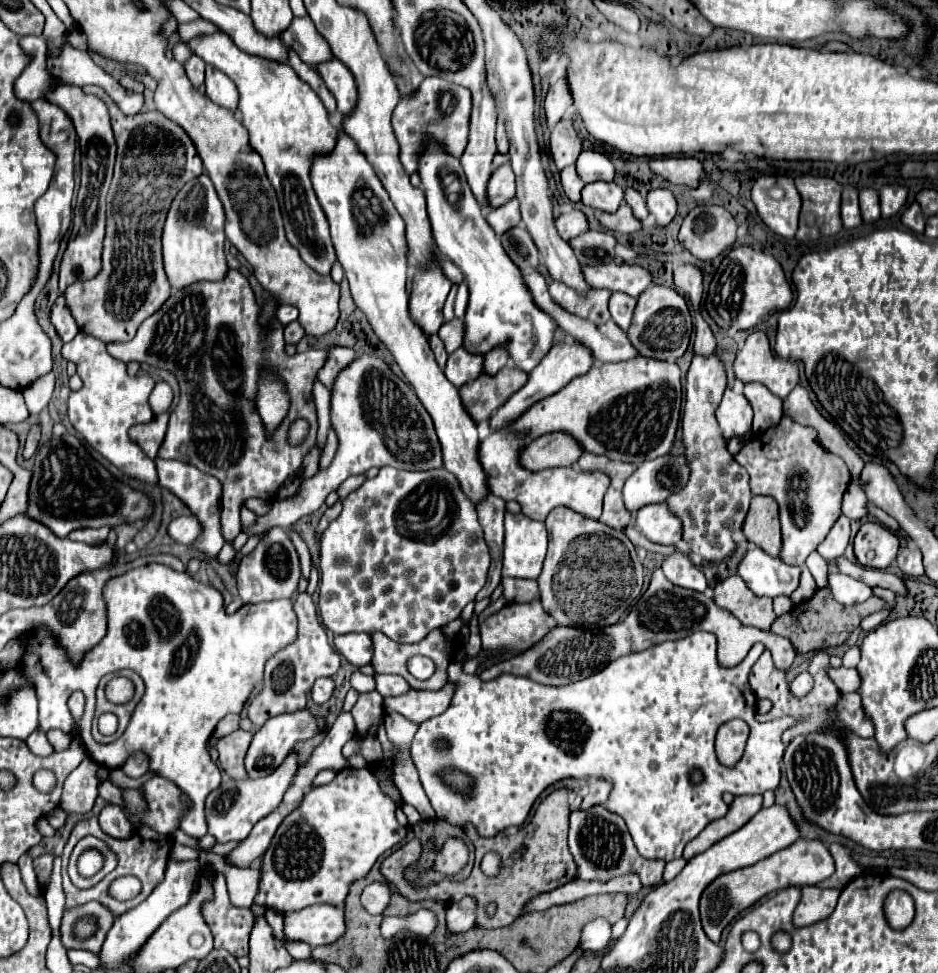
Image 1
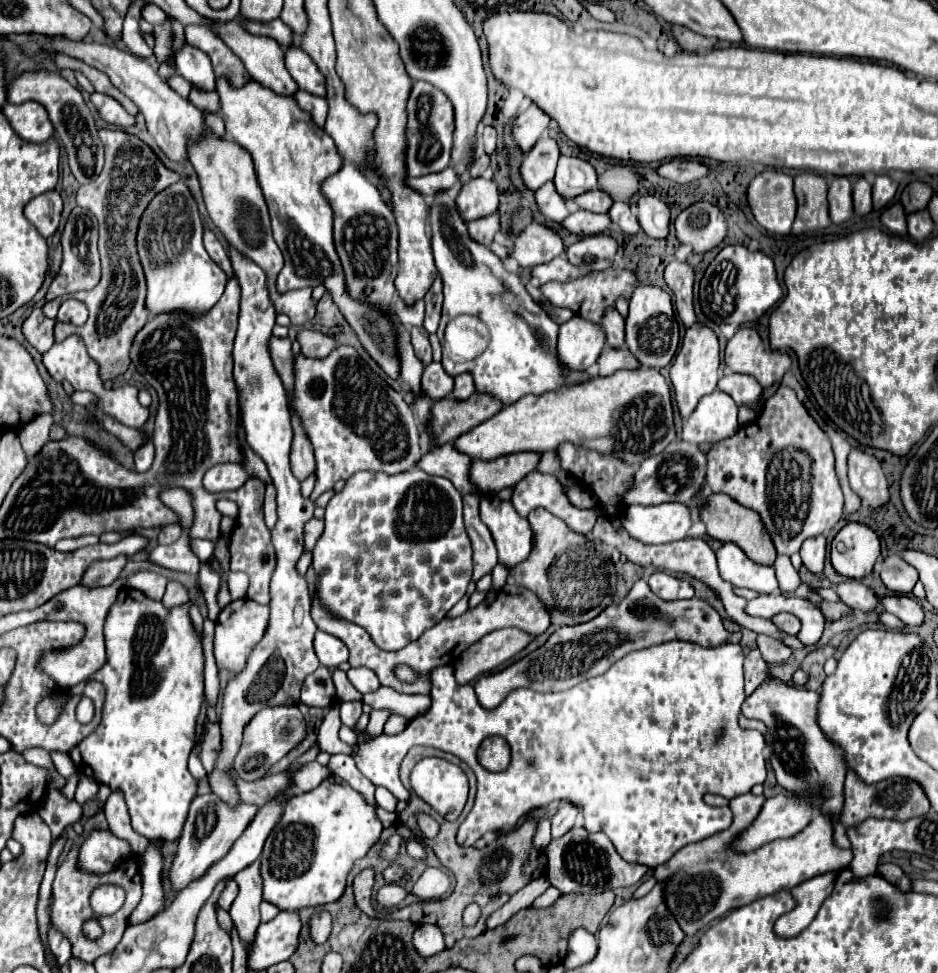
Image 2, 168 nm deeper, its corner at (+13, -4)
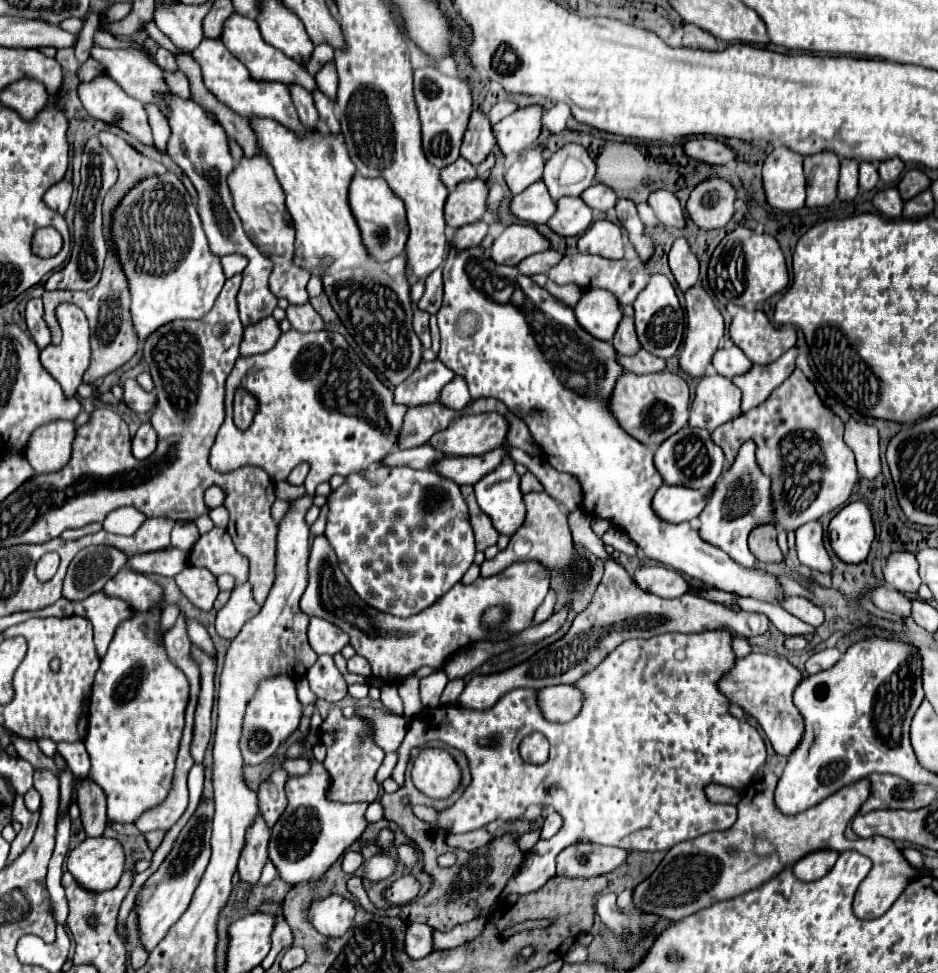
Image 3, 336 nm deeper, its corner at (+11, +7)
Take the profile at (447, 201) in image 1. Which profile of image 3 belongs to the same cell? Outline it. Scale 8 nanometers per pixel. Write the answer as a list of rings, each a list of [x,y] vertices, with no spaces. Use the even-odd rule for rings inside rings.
[[[481,247],[465,251],[451,249],[451,255],[443,267],[443,287],[443,305],[437,313],[441,329],[439,361],[443,361],[455,375],[465,379],[473,399],[495,397],[525,421],[533,441],[541,447],[543,459],[553,469],[569,473],[581,483],[583,511],[605,519],[615,527],[621,527],[647,559],[659,561],[665,567],[675,569],[691,579],[699,579],[707,587],[781,605],[787,595],[783,593],[777,575],[757,567],[747,569],[735,563],[725,551],[703,541],[687,521],[667,523],[653,511],[651,499],[663,485],[663,477],[653,463],[655,449],[639,443],[635,437],[625,433],[609,409],[609,397],[625,369],[617,361],[617,351],[609,341],[601,341],[589,335],[579,325],[573,307],[555,299],[547,289],[521,275],[517,267],[495,265]],[[465,311],[475,313],[479,321],[477,331],[469,337],[457,333],[457,319]]]

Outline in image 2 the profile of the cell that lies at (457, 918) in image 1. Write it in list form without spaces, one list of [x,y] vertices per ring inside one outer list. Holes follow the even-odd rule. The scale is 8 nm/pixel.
[[[421,924],[417,932],[413,934],[413,944],[421,956],[433,956],[441,950],[445,950],[445,938],[443,930],[435,924]]]

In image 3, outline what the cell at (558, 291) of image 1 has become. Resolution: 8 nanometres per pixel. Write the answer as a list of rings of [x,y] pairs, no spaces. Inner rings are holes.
[[[571,253],[563,255],[563,259],[549,269],[549,279],[553,279],[559,285],[565,283],[577,283],[581,289],[611,289],[615,297],[619,299],[621,305],[629,305],[635,301],[637,293],[645,289],[647,277],[645,277],[645,267],[639,259],[619,259],[611,261],[601,255],[585,255],[585,253]]]

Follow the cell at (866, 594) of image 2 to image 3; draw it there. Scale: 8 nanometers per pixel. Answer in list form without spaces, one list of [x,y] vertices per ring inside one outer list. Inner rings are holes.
[[[877,587],[871,593],[871,601],[875,607],[889,611],[893,615],[899,617],[911,617],[911,597],[895,591],[895,589],[887,589],[887,587]]]

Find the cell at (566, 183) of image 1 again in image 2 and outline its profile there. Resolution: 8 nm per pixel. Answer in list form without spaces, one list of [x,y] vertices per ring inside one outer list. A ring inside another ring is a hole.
[[[553,182],[543,184],[543,186],[535,192],[535,200],[537,200],[539,210],[541,210],[549,220],[563,222],[563,220],[569,216],[567,200],[555,190],[555,184],[553,184]]]

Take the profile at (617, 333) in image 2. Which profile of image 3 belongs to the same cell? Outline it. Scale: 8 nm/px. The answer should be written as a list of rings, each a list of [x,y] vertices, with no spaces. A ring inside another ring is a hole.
[[[623,317],[623,321],[619,323],[619,329],[613,337],[613,345],[619,355],[635,355],[641,349],[631,317]]]

